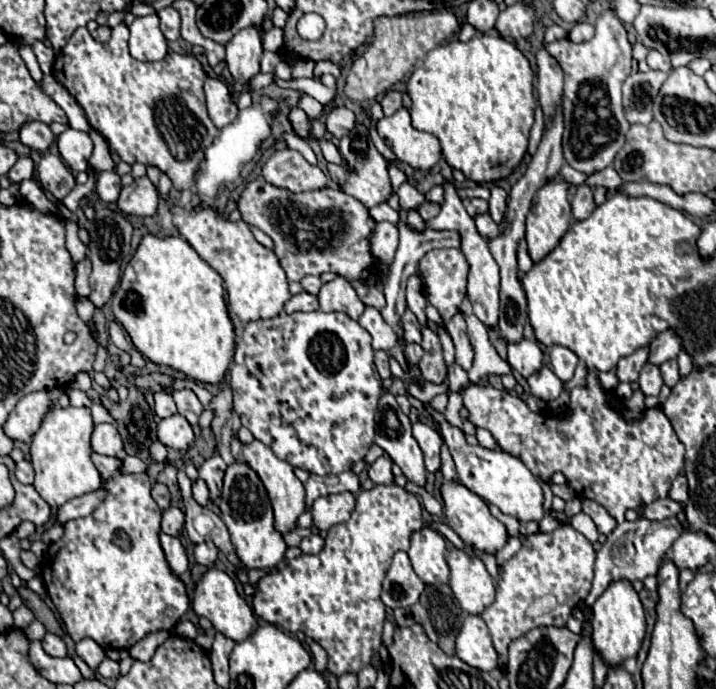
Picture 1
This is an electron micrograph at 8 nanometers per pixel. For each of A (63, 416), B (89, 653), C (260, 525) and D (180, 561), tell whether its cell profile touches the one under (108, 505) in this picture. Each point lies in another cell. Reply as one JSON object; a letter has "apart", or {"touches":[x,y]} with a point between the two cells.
{"A":{"touches":[97,469]},"B":{"touches":[93,640]},"C":"apart","D":{"touches":[165,557]}}

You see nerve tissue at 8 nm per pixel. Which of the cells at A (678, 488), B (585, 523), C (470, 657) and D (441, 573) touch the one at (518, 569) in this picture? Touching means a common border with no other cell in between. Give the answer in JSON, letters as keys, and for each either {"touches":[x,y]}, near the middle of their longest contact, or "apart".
{"A":"apart","B":{"touches":[580,532]},"C":{"touches":[491,640]},"D":"apart"}

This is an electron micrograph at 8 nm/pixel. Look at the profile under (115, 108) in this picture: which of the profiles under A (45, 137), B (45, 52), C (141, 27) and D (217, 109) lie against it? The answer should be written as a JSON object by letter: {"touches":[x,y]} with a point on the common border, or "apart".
{"A":"apart","B":{"touches":[53,63]},"C":{"touches":[137,58]},"D":{"touches":[206,105]}}

